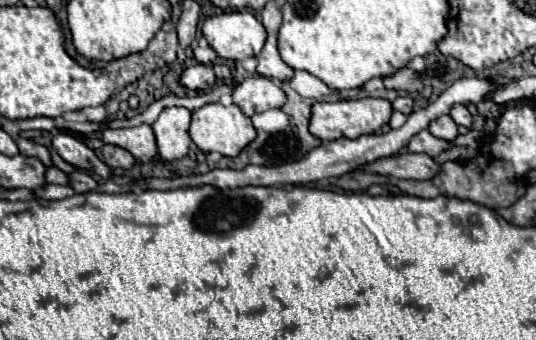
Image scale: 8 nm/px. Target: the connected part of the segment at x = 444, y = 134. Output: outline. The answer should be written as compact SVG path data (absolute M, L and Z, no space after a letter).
M440 115L440 117L436 117L434 121L430 121L428 131L430 131L434 137L438 137L438 139L450 141L450 139L454 139L454 137L458 135L458 125L452 121L452 117Z

